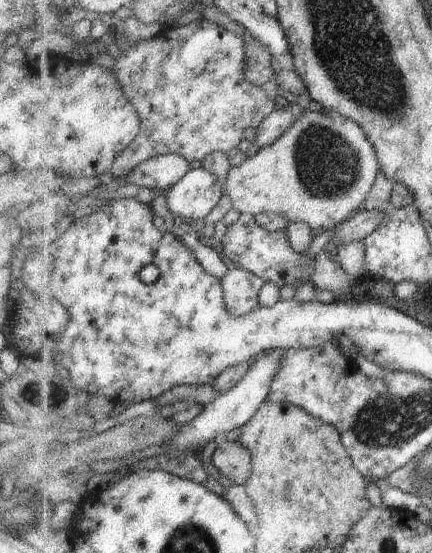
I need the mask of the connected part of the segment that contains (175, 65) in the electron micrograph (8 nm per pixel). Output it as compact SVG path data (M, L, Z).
M203 20L190 22L189 24L177 28L163 26L162 30L155 37L149 40L142 40L138 43L133 43L128 39L128 36L126 27L118 26L116 30L116 43L118 45L119 54L116 58L115 69L117 70L117 78L123 85L126 97L133 103L133 107L140 115L141 132L137 140L117 158L111 170L115 178L125 178L133 172L138 165L167 154L179 154L189 163L192 163L192 161L203 162L209 154L215 152L223 152L224 154L230 153L232 149L237 149L238 145L242 145L242 139L244 139L244 131L246 131L246 129L249 127L257 129L262 124L262 121L265 121L266 117L269 117L270 113L273 113L281 105L280 100L270 99L270 97L264 93L263 88L248 81L246 77L247 55L244 38L236 32L228 31L223 25Z

